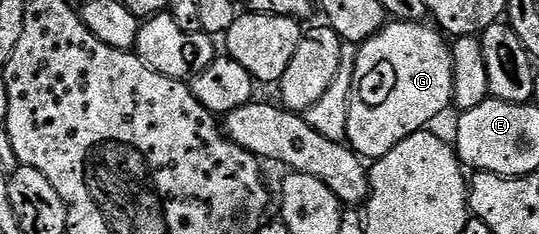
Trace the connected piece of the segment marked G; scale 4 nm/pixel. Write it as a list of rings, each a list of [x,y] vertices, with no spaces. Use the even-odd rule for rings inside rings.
[[[391,19],[382,31],[358,46],[346,144],[364,159],[383,158],[402,140],[426,130],[430,121],[452,108],[451,47],[438,28],[428,25]]]

